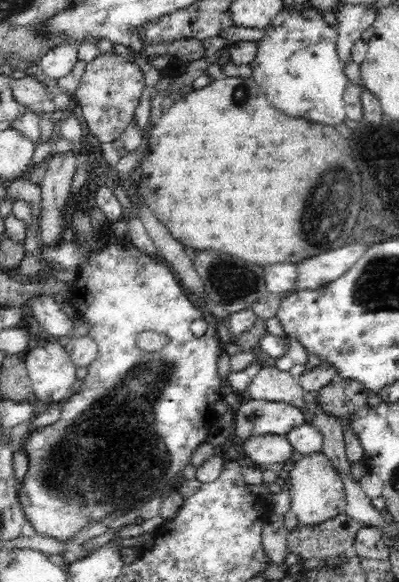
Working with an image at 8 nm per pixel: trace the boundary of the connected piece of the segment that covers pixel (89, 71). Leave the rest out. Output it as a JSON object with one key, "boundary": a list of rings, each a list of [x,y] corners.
{"boundary":[[[101,54],[87,63],[76,87],[74,102],[79,105],[85,123],[86,133],[97,137],[99,142],[120,143],[120,134],[135,120],[134,112],[143,92],[143,72],[123,56]]]}

